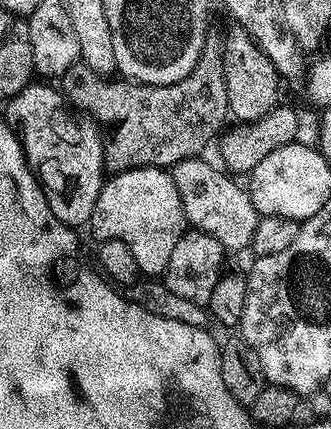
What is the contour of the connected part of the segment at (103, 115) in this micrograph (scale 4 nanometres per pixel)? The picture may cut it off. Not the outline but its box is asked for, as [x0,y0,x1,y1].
[61,61,228,172]

